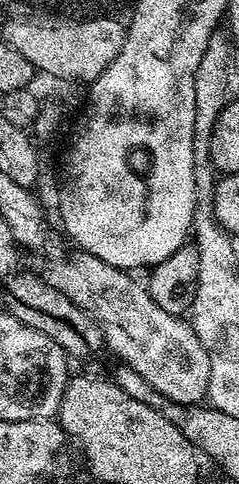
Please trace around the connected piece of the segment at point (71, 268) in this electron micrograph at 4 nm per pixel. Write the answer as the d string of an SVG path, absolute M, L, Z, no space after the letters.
M75 253L72 259L55 259L41 268L43 280L53 289L65 293L73 305L77 305L101 329L106 350L112 351L119 358L120 364L137 369L157 393L169 397L169 401L180 403L186 407L199 405L207 398L209 385L209 356L205 353L203 345L197 339L194 329L186 318L170 315L153 301L148 288L134 279L134 274L128 273L124 268L114 267L97 257L86 253Z

